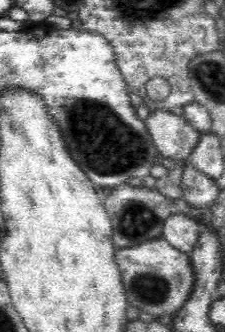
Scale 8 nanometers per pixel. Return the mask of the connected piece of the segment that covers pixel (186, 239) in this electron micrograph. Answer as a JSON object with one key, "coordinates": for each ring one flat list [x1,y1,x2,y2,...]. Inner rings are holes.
{"coordinates":[[171,214,165,219,162,236,171,246,191,255,193,247,201,234,200,220,186,214]]}

